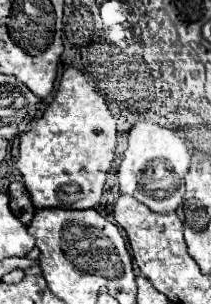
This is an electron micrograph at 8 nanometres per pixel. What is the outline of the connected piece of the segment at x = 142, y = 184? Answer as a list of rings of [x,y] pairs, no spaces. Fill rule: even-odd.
[[[139,121],[129,131],[129,145],[117,171],[121,193],[135,197],[155,213],[175,213],[185,193],[183,179],[189,171],[189,159],[191,153],[187,145],[173,129],[151,121]]]

